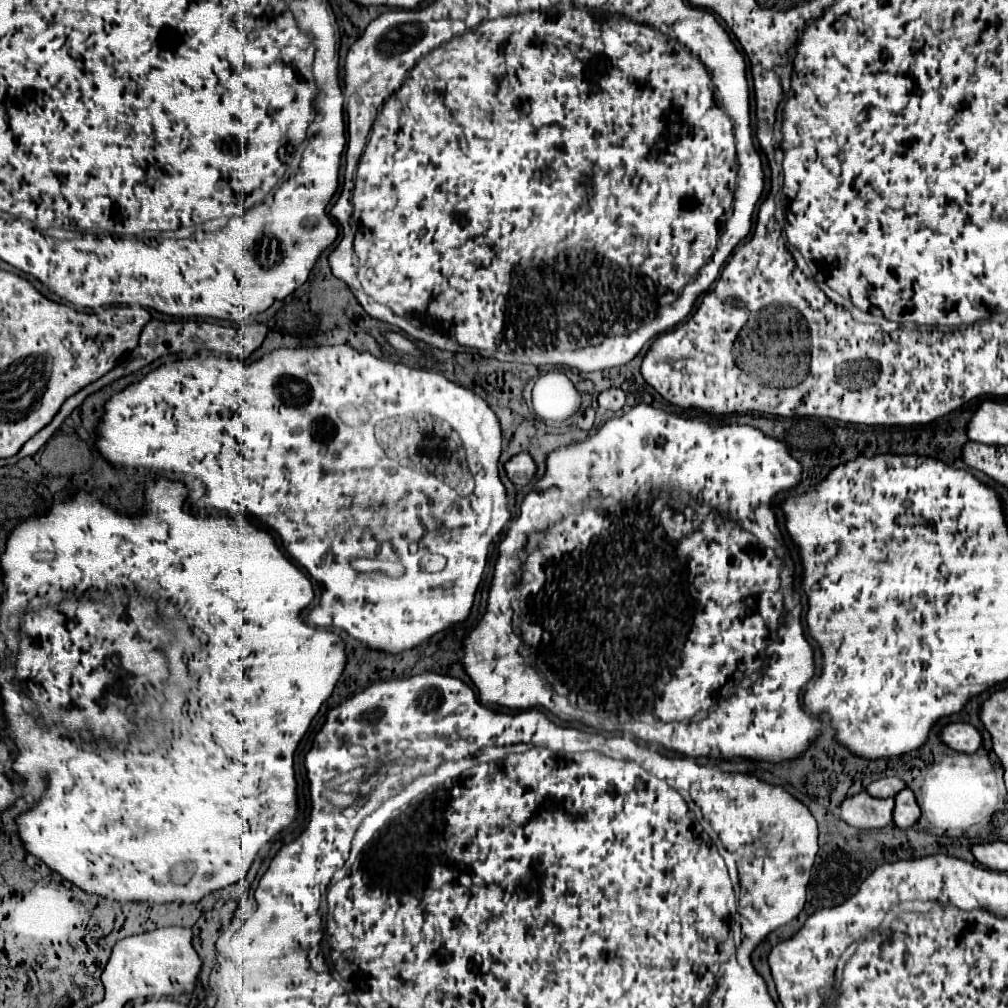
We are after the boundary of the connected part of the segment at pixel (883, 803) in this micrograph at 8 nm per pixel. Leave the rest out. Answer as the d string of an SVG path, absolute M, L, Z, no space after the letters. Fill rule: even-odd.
M862 791L846 797L838 807L838 815L856 829L882 829L892 821L892 809L892 799L876 799Z

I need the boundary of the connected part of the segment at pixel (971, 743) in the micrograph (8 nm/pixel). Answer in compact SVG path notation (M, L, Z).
M948 723L938 737L944 745L960 753L974 753L982 745L980 733L968 723Z

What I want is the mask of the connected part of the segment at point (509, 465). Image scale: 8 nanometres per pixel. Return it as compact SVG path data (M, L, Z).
M518 453L504 463L506 475L514 485L526 485L536 473L536 465L528 453Z

